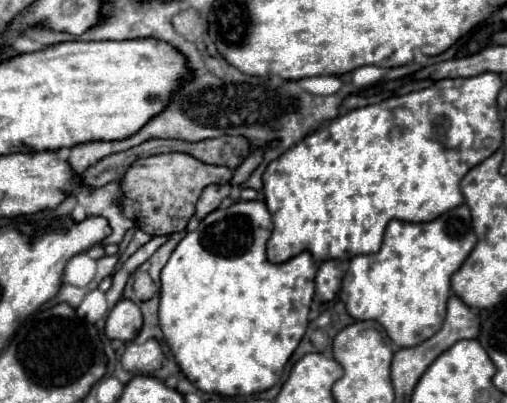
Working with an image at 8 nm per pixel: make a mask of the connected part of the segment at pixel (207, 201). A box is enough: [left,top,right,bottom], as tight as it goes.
[197,183,231,219]

